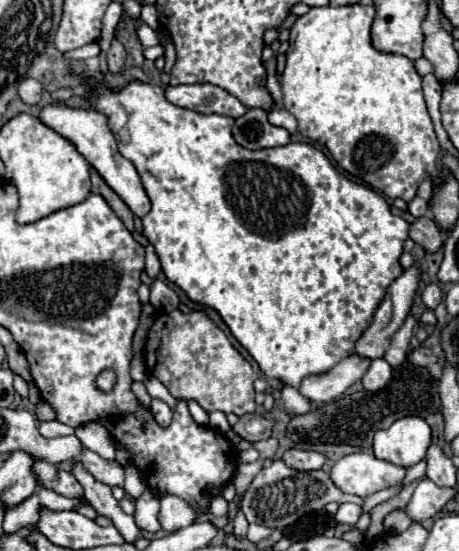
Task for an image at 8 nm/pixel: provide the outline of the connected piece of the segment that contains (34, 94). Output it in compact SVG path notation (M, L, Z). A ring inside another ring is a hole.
M29 78L29 80L23 80L21 84L19 84L19 98L25 102L25 104L39 104L39 100L41 100L41 84L37 82L37 80L33 80L33 78Z

